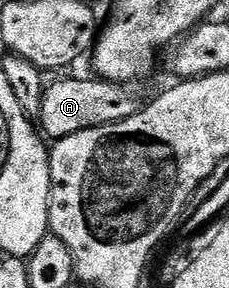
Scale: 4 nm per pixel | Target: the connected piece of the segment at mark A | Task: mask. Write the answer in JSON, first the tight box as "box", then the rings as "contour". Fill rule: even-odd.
{"box":[39,77,143,139],"contour":[[[69,77],[66,81],[55,82],[54,85],[53,82],[46,84],[39,118],[40,132],[46,138],[60,139],[67,135],[75,135],[79,131],[87,131],[91,127],[103,127],[107,123],[127,119],[141,110],[143,98],[140,84],[92,80],[84,81],[81,77]]]}

